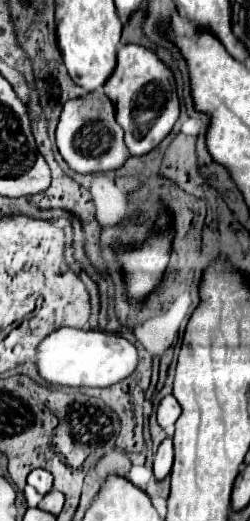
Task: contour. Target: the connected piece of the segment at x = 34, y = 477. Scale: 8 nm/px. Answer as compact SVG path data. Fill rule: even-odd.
M34 469L28 475L28 485L32 485L40 495L46 495L52 489L52 481L54 481L54 477L46 469Z

